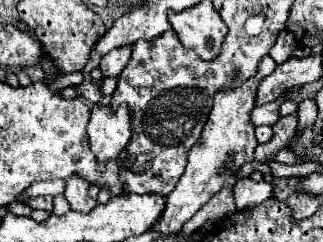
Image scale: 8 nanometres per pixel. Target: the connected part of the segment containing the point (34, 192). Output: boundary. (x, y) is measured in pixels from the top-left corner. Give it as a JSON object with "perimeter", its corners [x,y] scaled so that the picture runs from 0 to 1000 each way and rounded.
{"perimeter":[[[130,748],[130,756],[99,756],[93,789],[68,789],[50,831],[68,831],[74,814],[118,814],[118,806],[155,806],[155,814],[173,814],[198,798],[198,748]]]}

